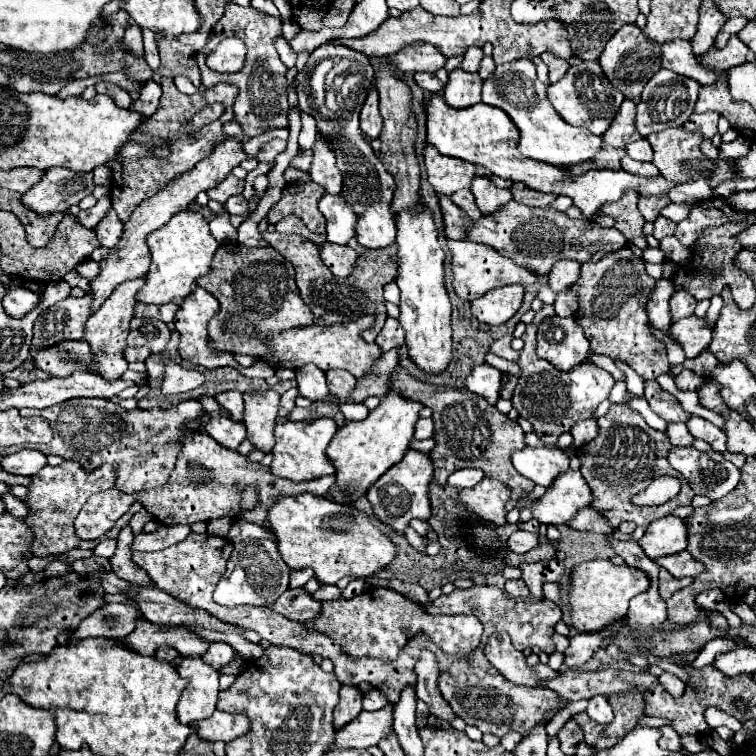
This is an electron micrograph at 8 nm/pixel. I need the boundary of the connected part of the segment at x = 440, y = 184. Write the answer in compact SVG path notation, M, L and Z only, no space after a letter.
M426 145L424 149L424 163L430 185L436 189L436 193L442 195L452 195L464 187L470 187L476 173L476 167L472 163L440 155L432 145Z

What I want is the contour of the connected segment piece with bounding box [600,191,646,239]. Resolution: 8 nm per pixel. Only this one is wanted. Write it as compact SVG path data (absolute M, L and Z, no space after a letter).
M628 191L620 201L604 205L600 211L614 217L618 231L626 239L634 239L634 237L642 237L642 225L646 223L636 205L638 205L638 195Z

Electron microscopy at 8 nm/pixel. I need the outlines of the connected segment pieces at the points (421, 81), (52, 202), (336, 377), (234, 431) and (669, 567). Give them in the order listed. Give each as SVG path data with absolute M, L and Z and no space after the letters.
M416 73L414 75L414 81L424 89L424 91L430 91L430 93L436 93L442 85L440 85L440 81L436 79L436 75L432 75L432 73Z
M54 167L44 171L40 183L22 195L22 203L38 215L66 213L72 205L78 205L92 191L94 181L90 173L80 175L70 169Z
M346 369L326 371L326 379L334 395L352 395L352 391L356 389L356 377Z
M214 413L212 419L206 423L206 433L212 435L220 445L236 449L246 439L244 423L236 423L228 419L224 413Z
M688 551L676 553L676 555L668 555L668 557L660 557L656 559L656 563L660 567L664 567L666 571L670 571L674 577L698 577L704 567L700 561L696 561L694 557L690 557Z

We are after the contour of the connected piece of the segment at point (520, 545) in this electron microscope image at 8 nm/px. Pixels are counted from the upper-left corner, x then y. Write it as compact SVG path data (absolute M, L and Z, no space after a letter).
M514 531L510 537L508 537L508 543L506 547L514 553L526 553L530 549L534 549L538 545L538 539L540 535L538 533L528 533L528 531Z

